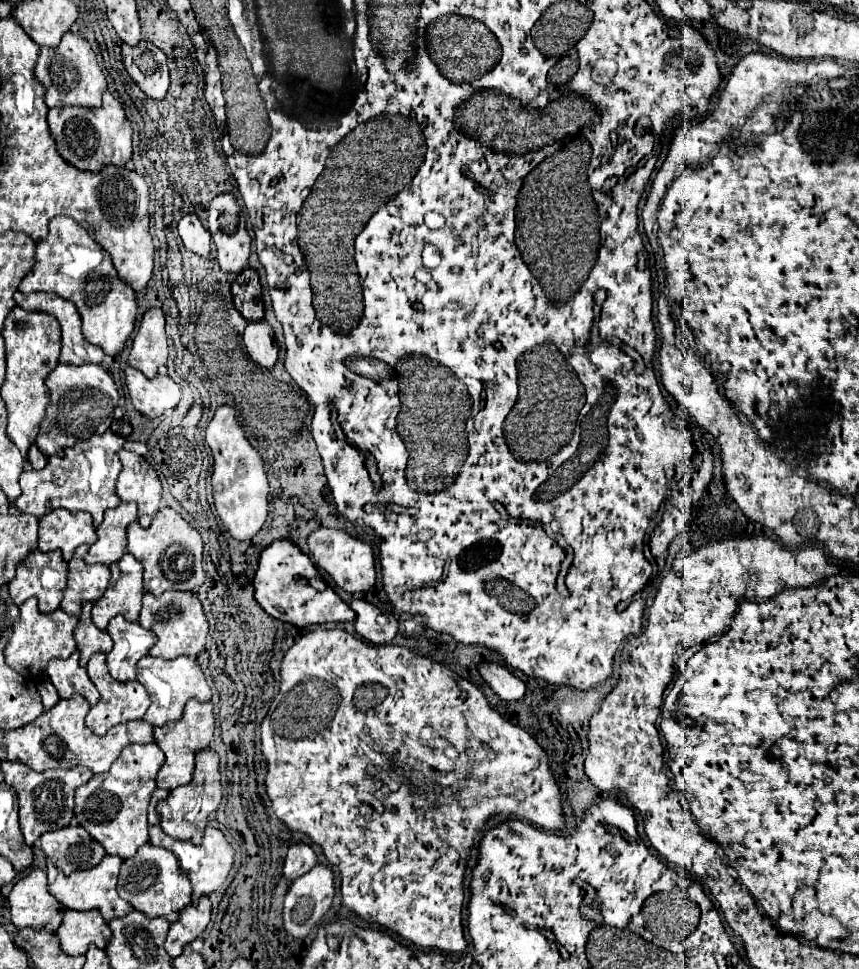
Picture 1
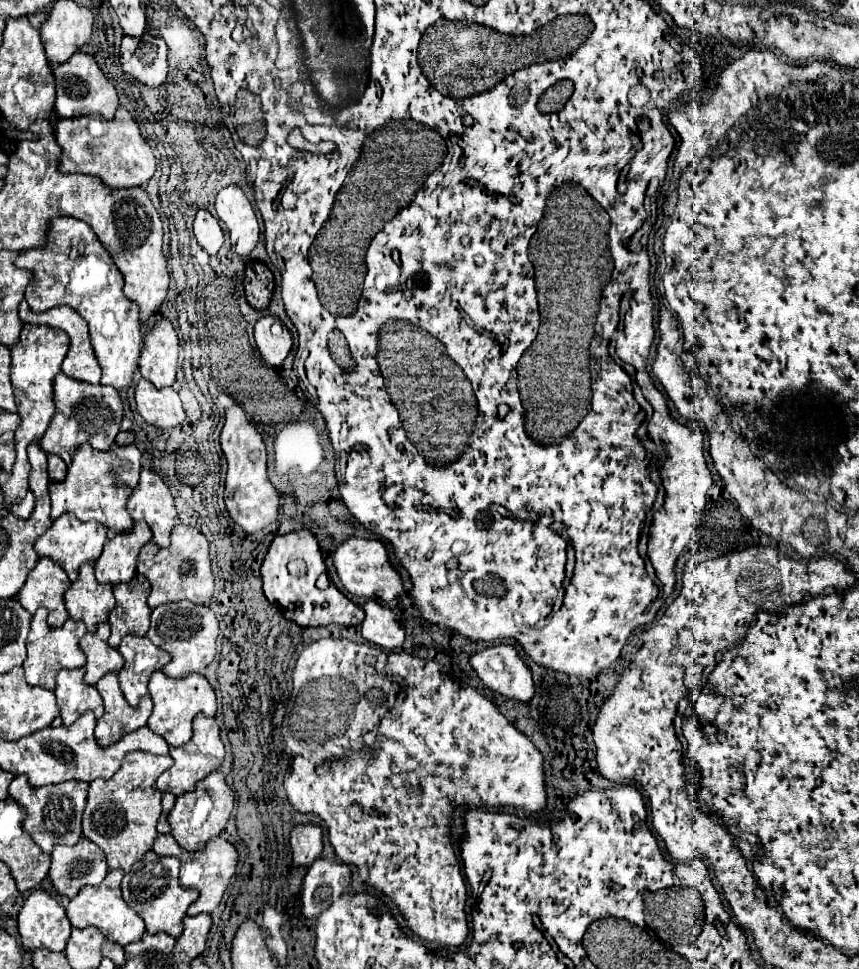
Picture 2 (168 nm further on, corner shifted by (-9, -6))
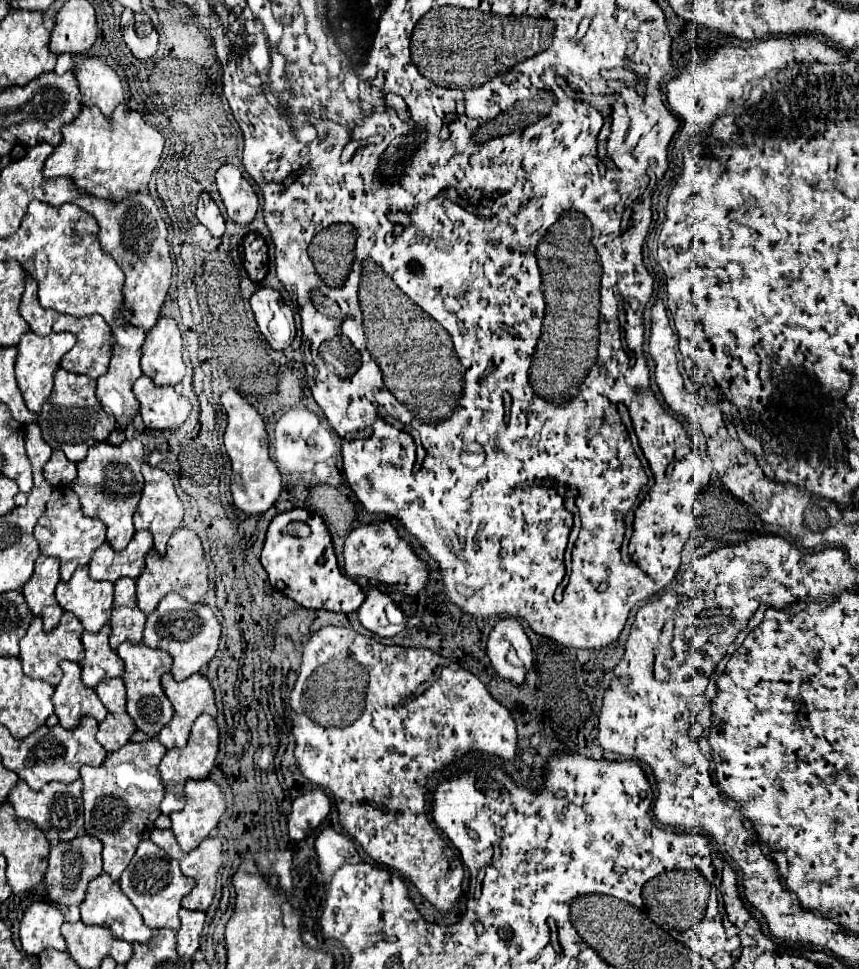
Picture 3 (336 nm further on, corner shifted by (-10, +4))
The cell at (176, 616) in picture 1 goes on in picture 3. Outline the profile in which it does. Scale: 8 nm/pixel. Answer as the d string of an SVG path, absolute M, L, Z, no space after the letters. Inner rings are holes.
M171 592L171 594L165 594L157 604L155 612L147 616L143 644L149 648L165 650L173 658L173 668L171 668L173 678L185 680L213 660L217 652L219 636L221 636L219 620L207 604L191 604L179 594Z

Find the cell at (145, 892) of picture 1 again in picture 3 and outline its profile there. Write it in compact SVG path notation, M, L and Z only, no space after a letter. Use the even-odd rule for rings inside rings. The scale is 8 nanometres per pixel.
M145 838L137 846L137 852L135 852L131 864L125 868L125 872L119 880L119 886L121 886L123 894L131 900L131 904L139 910L139 914L143 916L143 920L149 928L179 930L181 900L183 900L183 896L187 896L193 890L195 882L191 878L183 876L179 862L175 858L169 858L169 854L165 854L165 850L161 850L149 838Z

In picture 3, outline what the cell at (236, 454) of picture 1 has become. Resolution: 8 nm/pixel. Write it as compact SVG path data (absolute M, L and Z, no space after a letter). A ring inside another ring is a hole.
M235 390L223 392L221 404L227 410L227 418L229 418L223 442L233 466L233 478L235 478L231 480L233 502L245 514L263 514L277 502L281 494L281 476L277 466L269 458L269 440L267 440L265 422L259 416L259 412Z

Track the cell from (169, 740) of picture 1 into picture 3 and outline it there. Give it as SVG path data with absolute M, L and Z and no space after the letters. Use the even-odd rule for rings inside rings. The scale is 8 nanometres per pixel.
M203 714L203 716L199 716L195 720L195 726L191 730L187 748L167 750L165 756L163 756L163 760L161 760L161 764L159 764L161 782L165 786L165 798L161 802L161 812L163 814L169 816L171 812L177 812L177 810L183 808L183 802L185 802L183 786L189 780L205 780L209 776L209 772L213 770L213 766L215 766L217 752L219 752L219 728L217 728L217 722L213 718L209 718L207 714Z

